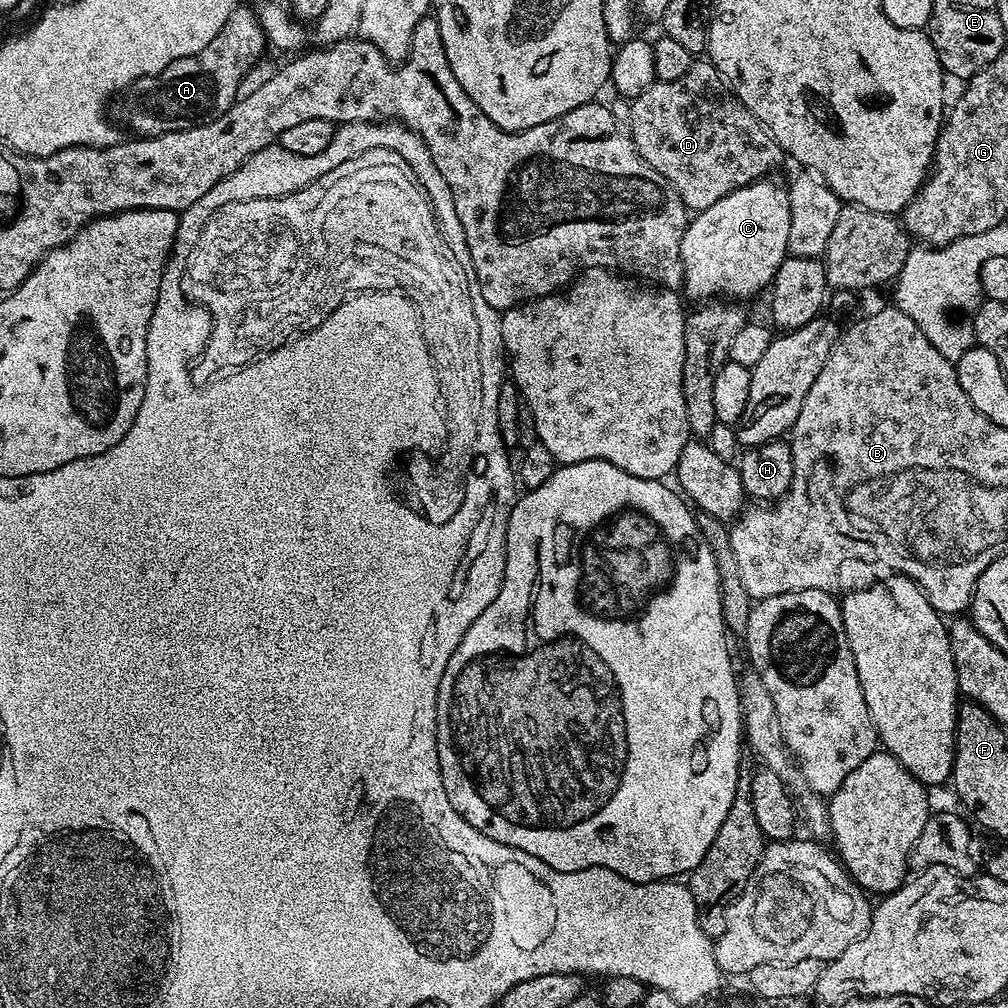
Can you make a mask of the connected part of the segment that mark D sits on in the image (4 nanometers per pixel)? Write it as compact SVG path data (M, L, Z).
M707 58L697 59L682 74L682 78L674 78L674 82L657 80L647 88L641 96L632 100L632 131L630 133L634 146L640 157L651 168L658 170L666 182L676 187L685 208L693 213L706 210L706 206L714 206L718 198L726 198L739 188L765 179L783 160L786 154L778 146L778 142L764 129L764 124L742 106L742 102L725 84L720 72Z

